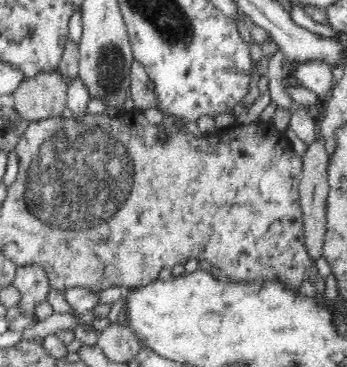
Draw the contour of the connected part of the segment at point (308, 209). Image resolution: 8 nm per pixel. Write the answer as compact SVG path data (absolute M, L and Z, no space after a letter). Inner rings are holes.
M323 138L315 139L307 144L307 149L302 156L302 177L299 192L301 207L304 212L304 236L306 248L311 259L315 262L323 256L323 242L326 234L326 200L329 192L328 164L330 156L325 150Z

